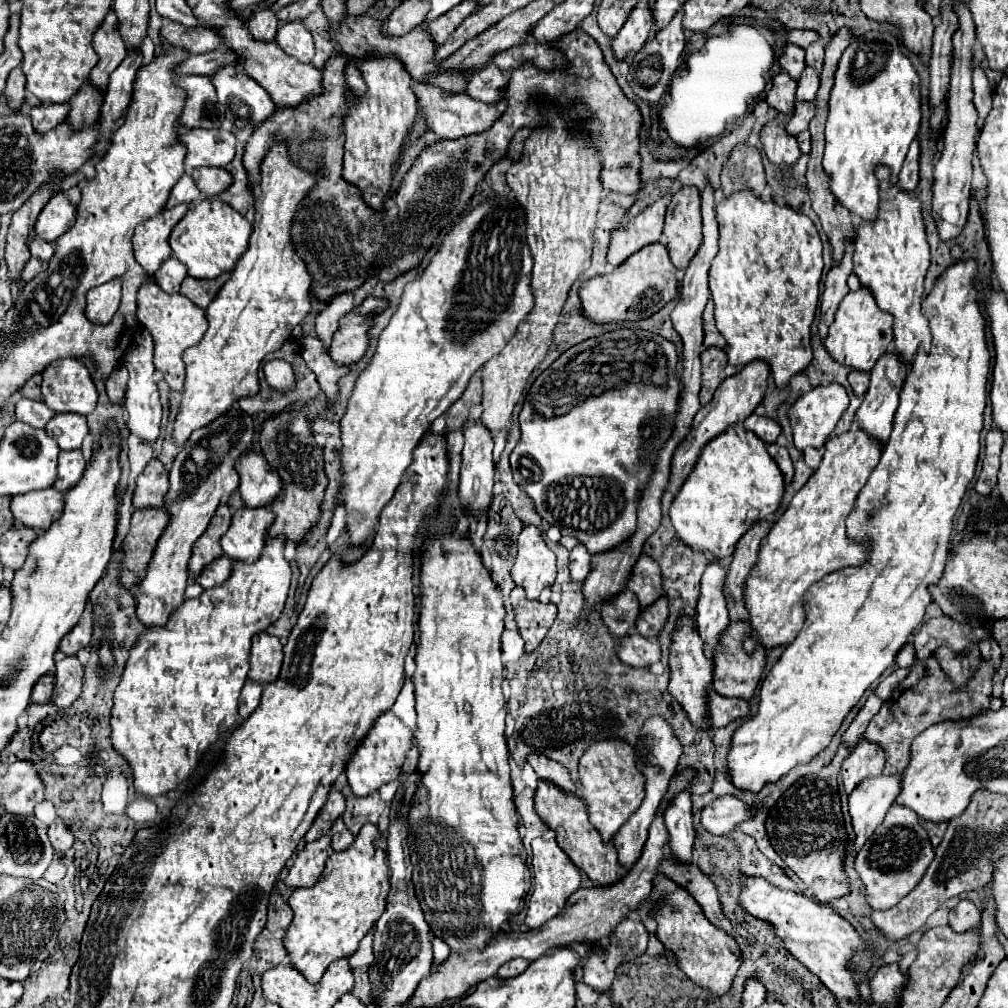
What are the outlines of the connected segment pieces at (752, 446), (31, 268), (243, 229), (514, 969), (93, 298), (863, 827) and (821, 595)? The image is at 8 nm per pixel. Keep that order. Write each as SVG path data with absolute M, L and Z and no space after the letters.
M734 424L734 426L728 426L716 438L712 438L712 442L708 442L702 448L690 476L686 478L686 482L682 484L680 492L676 494L672 502L670 518L678 538L682 538L682 542L688 542L692 550L708 550L716 558L728 558L734 552L736 542L756 520L766 518L778 510L782 494L784 494L782 472L778 470L776 462L766 452L766 446L762 444L762 440L758 440L758 436L746 430L742 424Z
M30 258L22 270L22 280L28 282L30 278L34 278L36 274L44 272L48 268L48 262L42 262L42 260L36 260L36 258Z
M210 198L192 206L174 226L170 234L170 248L172 254L188 268L192 278L216 278L236 266L238 258L248 248L250 234L252 224L242 214L238 214L220 198Z
M514 958L514 960L506 962L506 964L502 964L502 966L498 968L496 976L498 976L498 978L514 978L514 976L522 974L526 968L528 968L528 962L526 962L526 960Z
M110 280L86 294L86 318L92 324L108 324L118 310L120 280Z
M898 774L878 778L870 778L870 782L862 782L848 800L848 812L852 816L852 828L856 834L854 852L860 852L864 842L874 834L874 830L882 824L888 808L898 796Z
M974 260L950 266L922 302L922 314L928 318L932 332L930 354L918 354L918 358L914 358L914 370L906 376L900 392L900 406L894 416L892 434L882 450L882 458L858 494L856 506L846 520L848 536L852 540L866 542L870 556L858 568L846 568L840 574L824 576L804 594L804 626L764 676L758 714L744 720L730 742L726 772L730 782L744 792L760 792L764 784L780 780L794 766L808 764L820 750L824 750L838 732L846 714L858 704L872 682L878 680L890 664L894 664L900 648L924 622L924 610L932 602L928 586L938 584L942 578L948 558L952 518L966 486L974 478L980 450L990 352L986 346L984 316L976 300L974 280Z

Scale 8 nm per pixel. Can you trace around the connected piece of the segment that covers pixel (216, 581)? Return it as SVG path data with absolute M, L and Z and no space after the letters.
M216 558L216 560L212 560L212 562L198 574L196 582L198 582L202 588L220 586L222 582L228 580L230 570L232 570L232 562L230 562L228 558Z

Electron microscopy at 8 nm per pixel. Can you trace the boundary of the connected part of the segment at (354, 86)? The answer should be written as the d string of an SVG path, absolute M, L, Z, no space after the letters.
M350 62L350 64L346 66L346 84L348 84L348 88L354 90L356 94L362 94L362 90L366 90L366 84L362 82L362 76L360 76L360 72L358 72L358 68L356 68L354 62Z

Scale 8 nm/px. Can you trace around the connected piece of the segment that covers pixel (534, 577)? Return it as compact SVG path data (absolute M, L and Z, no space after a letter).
M524 526L518 536L518 556L510 570L516 586L526 590L526 598L536 600L540 592L556 580L554 552L544 544L542 532L536 526Z

